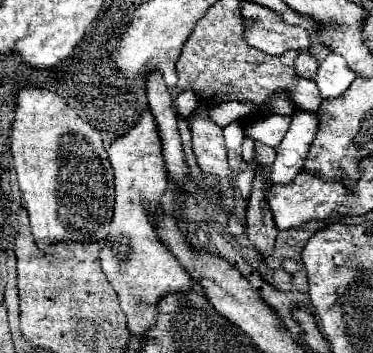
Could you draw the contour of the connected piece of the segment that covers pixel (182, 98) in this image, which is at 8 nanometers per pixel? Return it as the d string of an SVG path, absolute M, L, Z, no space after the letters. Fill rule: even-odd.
M192 90L185 91L178 95L174 101L174 108L179 112L181 118L189 118L189 114L198 105L198 98Z

